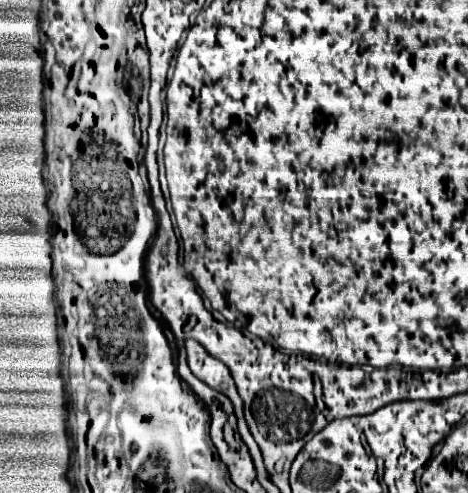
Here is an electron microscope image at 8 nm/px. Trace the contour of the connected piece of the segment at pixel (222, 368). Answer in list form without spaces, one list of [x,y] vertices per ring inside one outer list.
[[[188,339],[186,341],[186,351],[188,351],[188,365],[192,369],[192,373],[204,381],[206,385],[218,389],[220,393],[228,395],[230,401],[234,403],[234,409],[236,409],[236,417],[238,419],[244,419],[244,403],[242,403],[242,397],[238,395],[238,389],[236,389],[236,383],[230,375],[230,369],[218,361],[216,357],[212,357],[198,341],[194,339]]]

